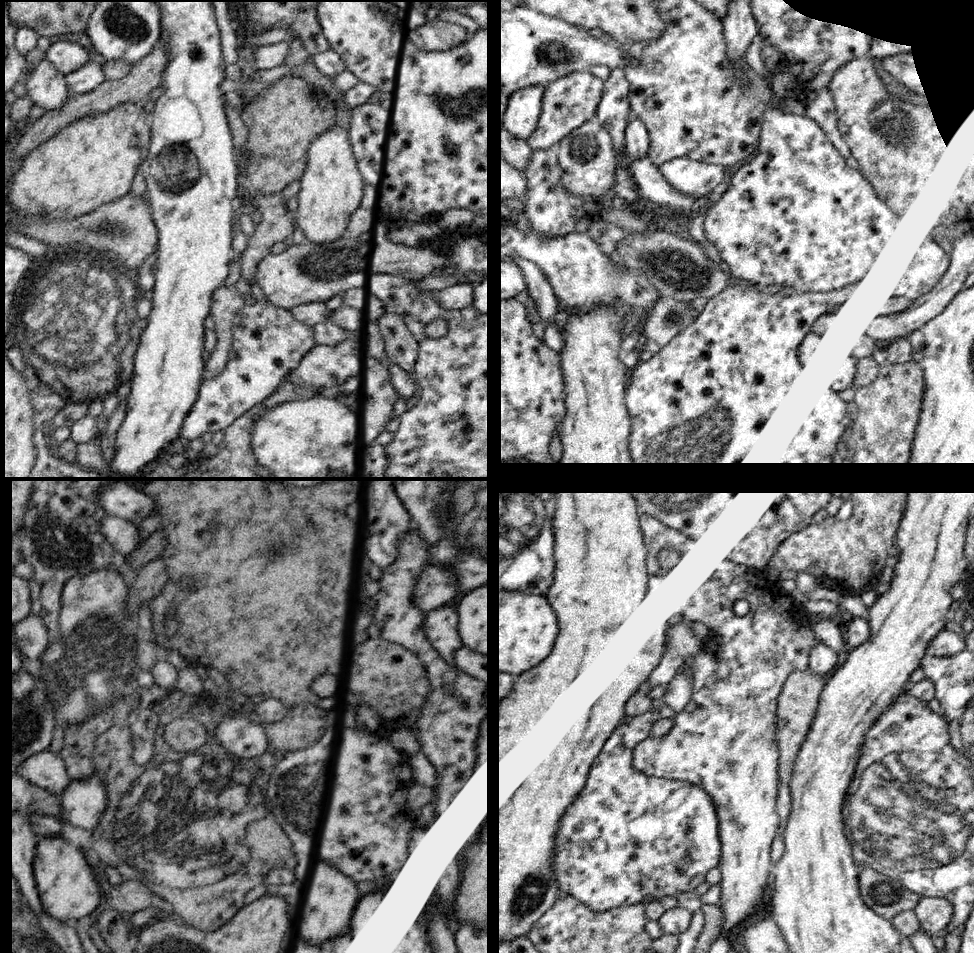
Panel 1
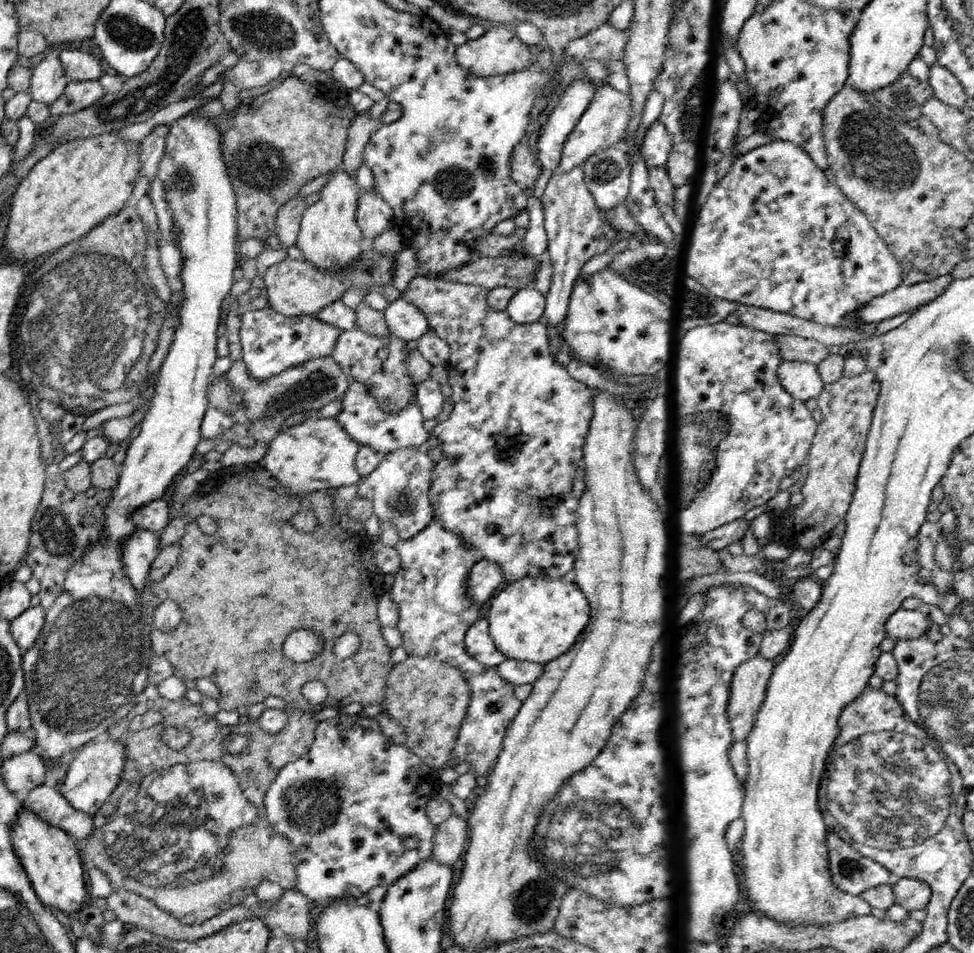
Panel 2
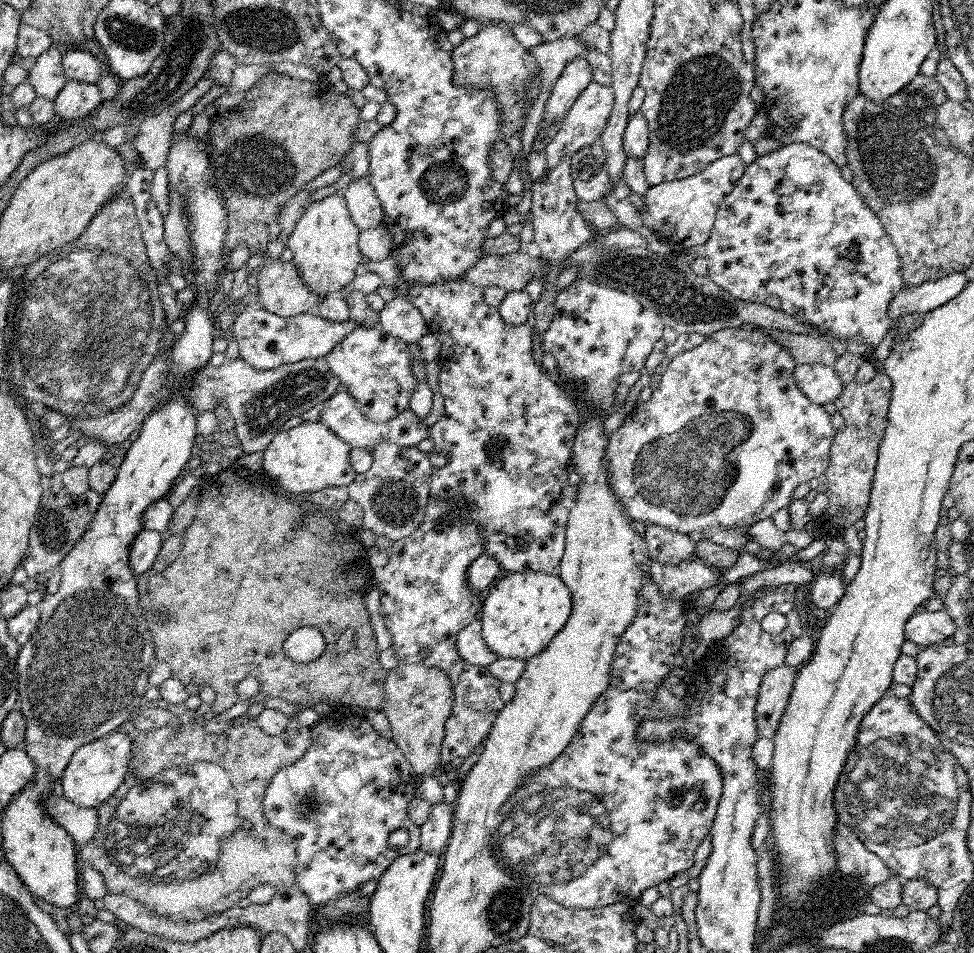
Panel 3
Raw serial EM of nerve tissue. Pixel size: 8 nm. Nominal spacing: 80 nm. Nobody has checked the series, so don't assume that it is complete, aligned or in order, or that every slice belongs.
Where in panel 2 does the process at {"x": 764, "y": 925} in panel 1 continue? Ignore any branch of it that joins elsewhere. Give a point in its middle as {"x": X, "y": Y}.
{"x": 875, "y": 945}

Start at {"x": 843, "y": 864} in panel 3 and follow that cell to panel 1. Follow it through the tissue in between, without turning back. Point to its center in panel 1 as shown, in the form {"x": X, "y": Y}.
{"x": 888, "y": 897}

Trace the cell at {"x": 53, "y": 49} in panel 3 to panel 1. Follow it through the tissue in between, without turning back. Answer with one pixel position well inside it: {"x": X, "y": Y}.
{"x": 48, "y": 86}

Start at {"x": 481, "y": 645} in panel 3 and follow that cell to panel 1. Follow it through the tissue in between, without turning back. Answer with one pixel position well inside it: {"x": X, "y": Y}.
{"x": 442, "y": 624}

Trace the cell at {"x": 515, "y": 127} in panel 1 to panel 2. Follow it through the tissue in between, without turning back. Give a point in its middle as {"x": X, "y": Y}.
{"x": 572, "y": 107}

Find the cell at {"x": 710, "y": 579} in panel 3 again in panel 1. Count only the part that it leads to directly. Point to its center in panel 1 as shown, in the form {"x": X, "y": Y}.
{"x": 683, "y": 645}

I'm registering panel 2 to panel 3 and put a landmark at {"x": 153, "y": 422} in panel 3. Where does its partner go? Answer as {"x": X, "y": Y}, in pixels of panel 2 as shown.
{"x": 157, "y": 422}

